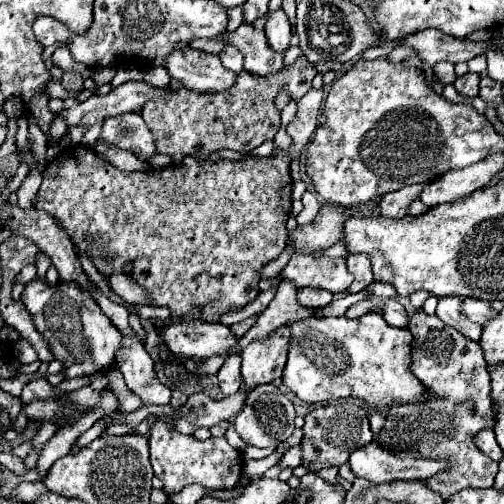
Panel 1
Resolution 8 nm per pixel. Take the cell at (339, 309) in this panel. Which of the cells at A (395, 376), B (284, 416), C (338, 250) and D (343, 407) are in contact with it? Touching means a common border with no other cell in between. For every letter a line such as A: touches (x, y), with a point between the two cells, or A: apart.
A: touches (329, 317)
B: apart
C: apart
D: apart

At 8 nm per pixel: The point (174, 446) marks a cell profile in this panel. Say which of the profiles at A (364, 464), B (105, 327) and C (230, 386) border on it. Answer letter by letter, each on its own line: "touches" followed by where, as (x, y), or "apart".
A: apart
B: apart
C: apart

